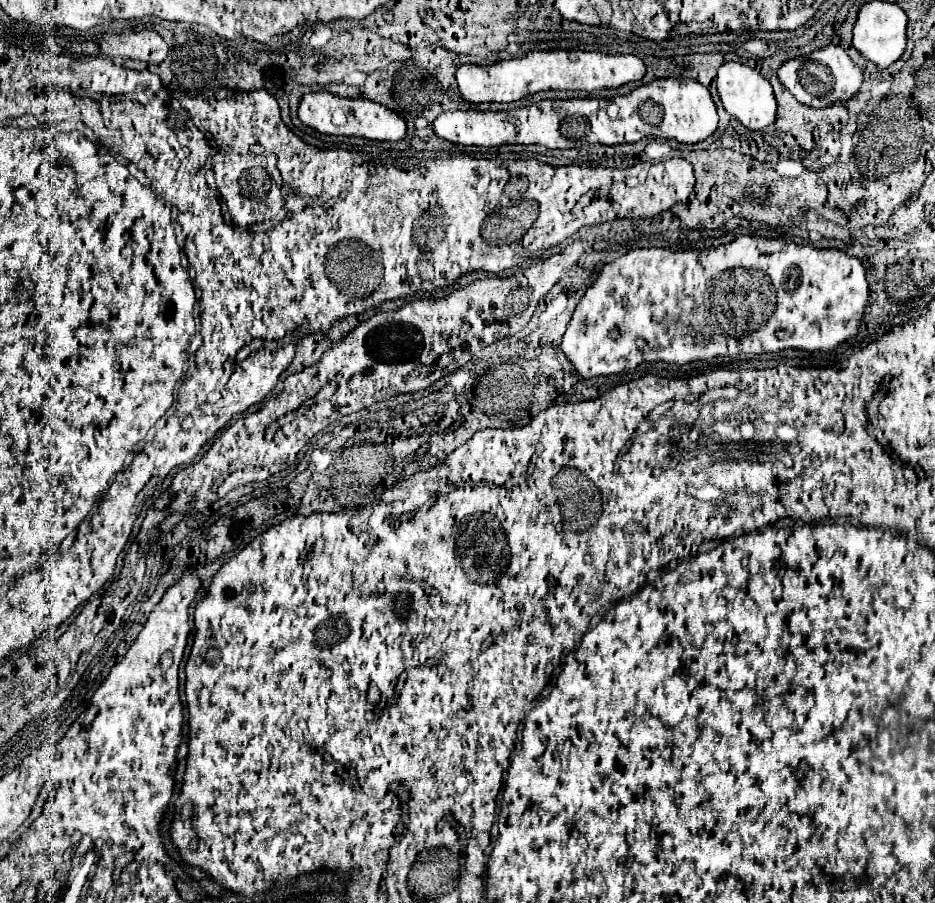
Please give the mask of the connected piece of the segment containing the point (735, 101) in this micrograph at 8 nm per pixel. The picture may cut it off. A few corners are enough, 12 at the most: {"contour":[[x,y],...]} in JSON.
{"contour":[[728,61],[716,85],[726,113],[744,127],[774,123],[772,85]]}

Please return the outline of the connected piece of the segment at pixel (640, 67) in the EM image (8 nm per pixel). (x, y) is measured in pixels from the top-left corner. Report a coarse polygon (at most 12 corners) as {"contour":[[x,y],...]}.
{"contour":[[530,51],[460,65],[470,103],[518,101],[546,89],[606,89],[640,81],[634,55]]}

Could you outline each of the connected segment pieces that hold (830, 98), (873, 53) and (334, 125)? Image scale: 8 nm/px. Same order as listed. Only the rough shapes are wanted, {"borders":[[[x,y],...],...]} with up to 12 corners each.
{"borders":[[[840,45],[784,61],[778,79],[800,103],[850,99],[862,71]],[[866,3],[852,45],[886,69],[906,49],[908,17],[898,5]],[[304,95],[298,117],[326,135],[402,141],[406,121],[376,101]]]}

